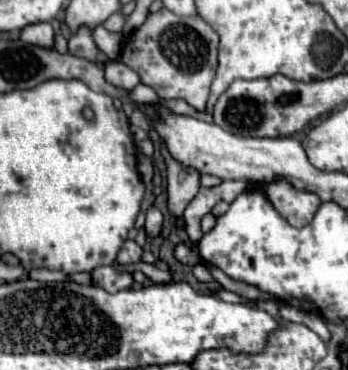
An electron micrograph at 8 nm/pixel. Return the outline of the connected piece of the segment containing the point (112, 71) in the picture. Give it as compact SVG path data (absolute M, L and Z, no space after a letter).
M110 61L104 65L104 77L110 85L118 87L118 89L134 89L138 83L140 83L140 77L130 69L126 67L122 61Z

